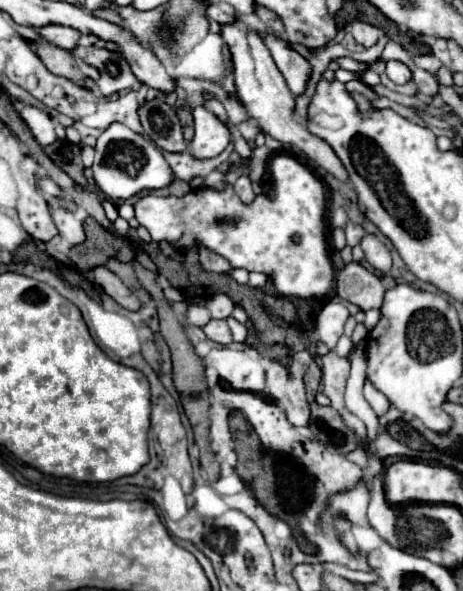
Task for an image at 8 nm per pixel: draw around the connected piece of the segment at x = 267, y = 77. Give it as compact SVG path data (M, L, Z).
M236 21L232 25L222 25L222 37L230 45L230 51L232 51L238 99L246 107L248 115L254 121L258 121L260 129L264 133L268 133L270 137L282 141L282 143L300 147L308 155L308 159L312 159L314 163L318 163L320 167L324 167L336 179L346 181L346 169L340 163L340 159L336 157L336 153L332 151L332 147L326 141L322 141L320 137L312 135L304 125L300 125L294 119L294 97L292 97L292 93L290 93L290 89L288 89L282 73L278 71L278 67L276 67L276 63L274 63L268 47L264 45L262 37L258 33L250 31L240 21Z

